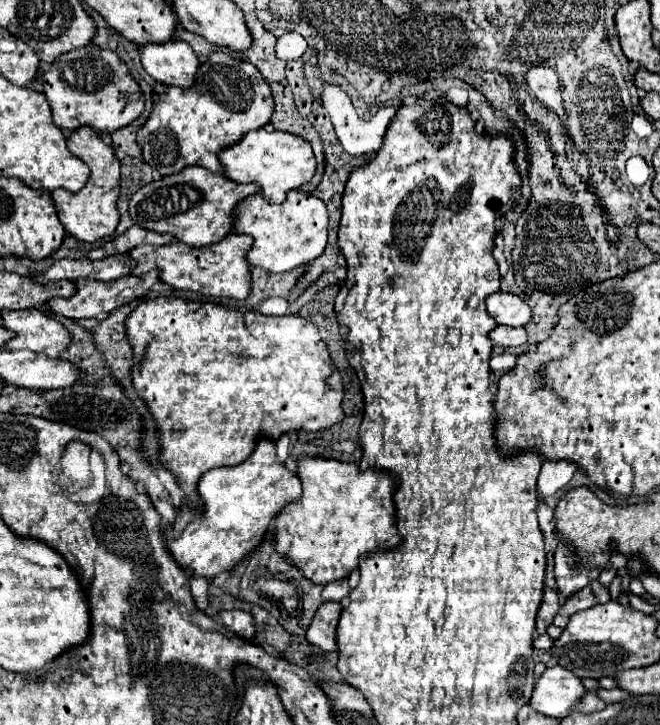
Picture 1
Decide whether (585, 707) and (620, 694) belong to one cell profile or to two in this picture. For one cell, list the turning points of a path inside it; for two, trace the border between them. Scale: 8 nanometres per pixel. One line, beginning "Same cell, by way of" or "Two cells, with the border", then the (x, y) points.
Two cells, with the border (596, 692), (600, 696), (600, 699), (602, 699), (602, 701), (604, 701), (604, 703), (607, 704)

